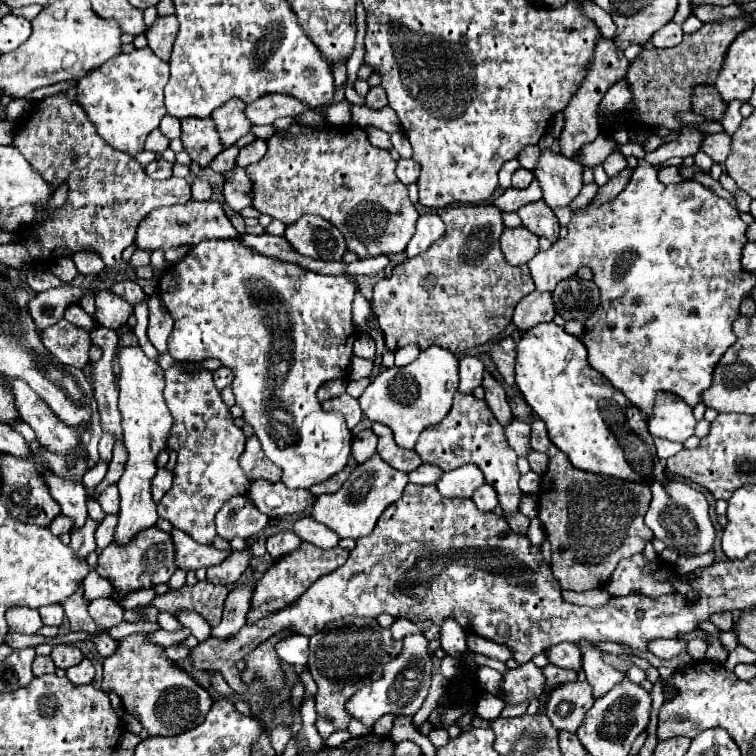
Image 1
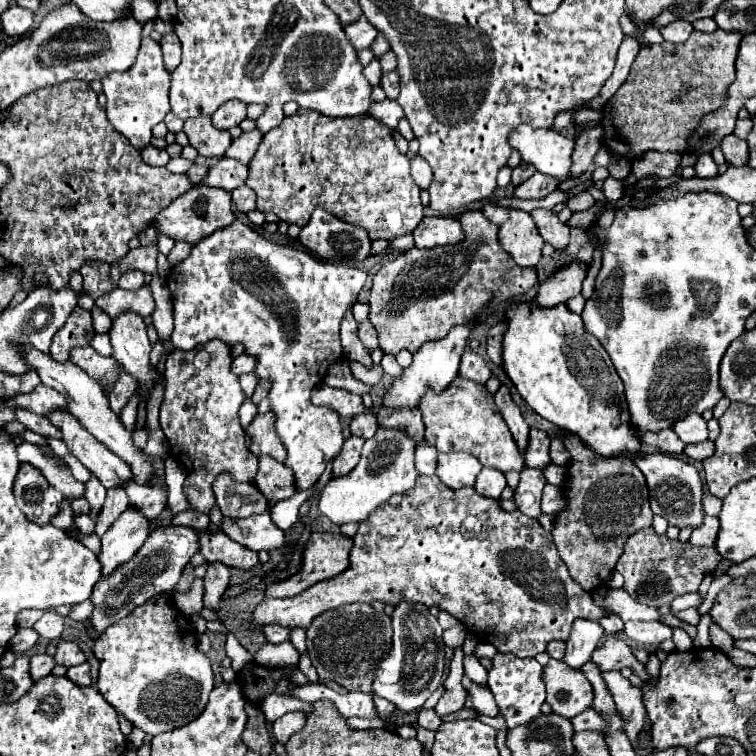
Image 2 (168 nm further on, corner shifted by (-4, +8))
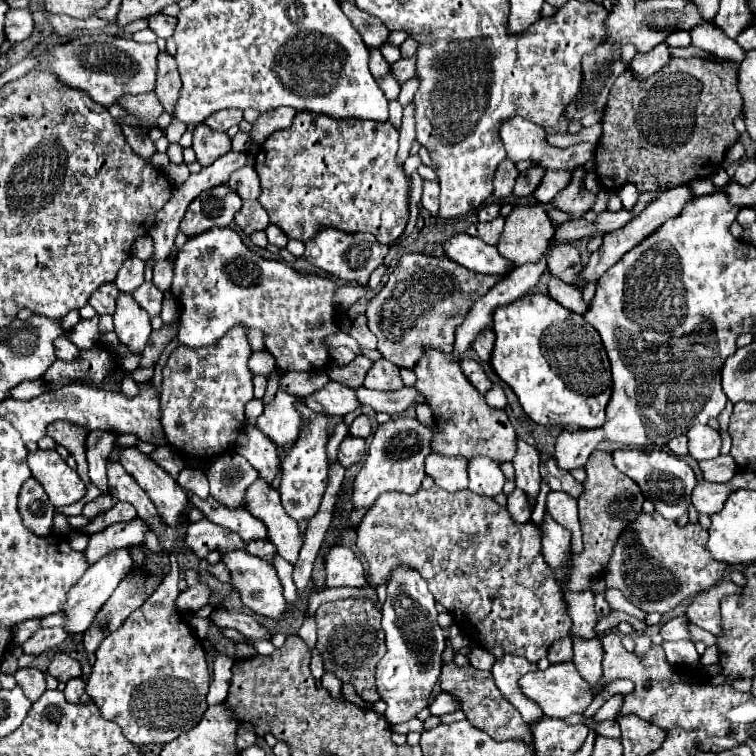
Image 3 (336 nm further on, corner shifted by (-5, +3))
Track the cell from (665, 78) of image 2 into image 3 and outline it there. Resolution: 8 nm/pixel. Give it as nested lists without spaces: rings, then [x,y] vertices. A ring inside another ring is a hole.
[[[672,59],[668,67],[652,77],[638,81],[630,71],[616,79],[610,89],[608,105],[602,121],[602,137],[596,145],[594,169],[602,189],[616,191],[626,183],[634,183],[638,193],[660,193],[696,179],[706,179],[716,173],[730,145],[738,141],[734,117],[742,109],[738,93],[738,65],[734,61],[712,63],[706,59]]]

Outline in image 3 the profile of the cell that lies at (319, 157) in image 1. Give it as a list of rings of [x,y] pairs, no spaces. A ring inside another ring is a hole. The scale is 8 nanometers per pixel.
[[[302,111],[294,117],[292,127],[276,131],[256,155],[256,173],[262,181],[260,205],[268,211],[272,225],[280,227],[288,239],[308,243],[318,231],[332,227],[344,233],[368,231],[380,243],[394,243],[408,223],[408,185],[404,169],[396,163],[398,129],[392,123],[362,119],[330,119]]]

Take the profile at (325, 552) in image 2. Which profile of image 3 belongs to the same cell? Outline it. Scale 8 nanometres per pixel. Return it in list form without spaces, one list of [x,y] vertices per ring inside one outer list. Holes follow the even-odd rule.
[[[332,547],[326,555],[328,587],[366,587],[364,567],[348,547]]]

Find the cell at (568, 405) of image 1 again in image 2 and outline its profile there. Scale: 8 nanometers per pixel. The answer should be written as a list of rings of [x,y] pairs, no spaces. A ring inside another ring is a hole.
[[[533,302],[517,304],[507,310],[509,328],[503,336],[503,368],[507,376],[517,386],[523,400],[545,420],[563,428],[581,438],[583,444],[589,446],[599,456],[611,458],[623,452],[639,454],[641,450],[641,432],[631,424],[629,408],[625,402],[625,390],[617,370],[613,368],[609,354],[605,354],[603,346],[585,332],[581,316],[567,310],[565,304],[555,308],[543,308]]]

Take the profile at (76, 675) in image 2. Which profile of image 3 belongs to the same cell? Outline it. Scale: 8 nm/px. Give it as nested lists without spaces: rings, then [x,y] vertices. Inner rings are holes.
[[[70,679],[66,683],[64,695],[70,703],[90,703],[90,697],[84,691],[84,681],[82,679]]]

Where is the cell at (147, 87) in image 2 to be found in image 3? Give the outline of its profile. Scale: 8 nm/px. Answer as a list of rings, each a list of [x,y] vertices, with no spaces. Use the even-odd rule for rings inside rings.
[[[154,93],[146,95],[126,95],[120,99],[120,107],[124,107],[128,113],[136,115],[142,123],[154,123],[158,121],[160,113],[164,113],[158,97]]]

